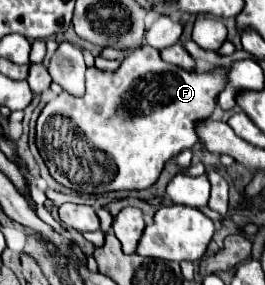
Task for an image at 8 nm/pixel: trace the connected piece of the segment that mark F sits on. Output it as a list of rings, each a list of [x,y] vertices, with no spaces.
[[[152,47],[136,49],[122,61],[118,71],[90,67],[84,97],[74,97],[62,91],[42,109],[36,125],[38,151],[50,175],[68,189],[92,195],[126,191],[126,185],[132,185],[132,179],[142,177],[142,173],[162,173],[164,157],[176,157],[180,151],[198,143],[196,121],[205,120],[214,113],[214,97],[224,85],[224,69],[212,69],[204,75],[186,73],[180,67],[164,63],[160,53]]]

